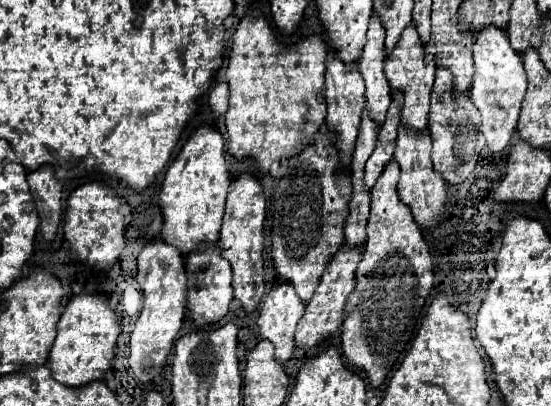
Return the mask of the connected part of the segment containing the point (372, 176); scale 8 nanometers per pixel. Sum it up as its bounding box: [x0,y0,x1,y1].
[364,94,402,192]

